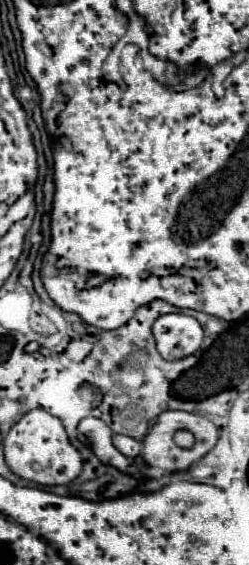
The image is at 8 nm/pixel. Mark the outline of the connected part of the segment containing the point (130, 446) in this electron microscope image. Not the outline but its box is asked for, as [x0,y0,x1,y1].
[113,435,141,459]

